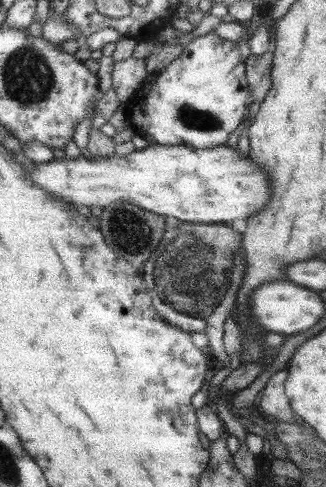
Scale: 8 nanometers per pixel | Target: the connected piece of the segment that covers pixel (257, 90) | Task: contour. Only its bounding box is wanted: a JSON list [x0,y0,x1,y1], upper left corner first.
[246,49,274,106]

